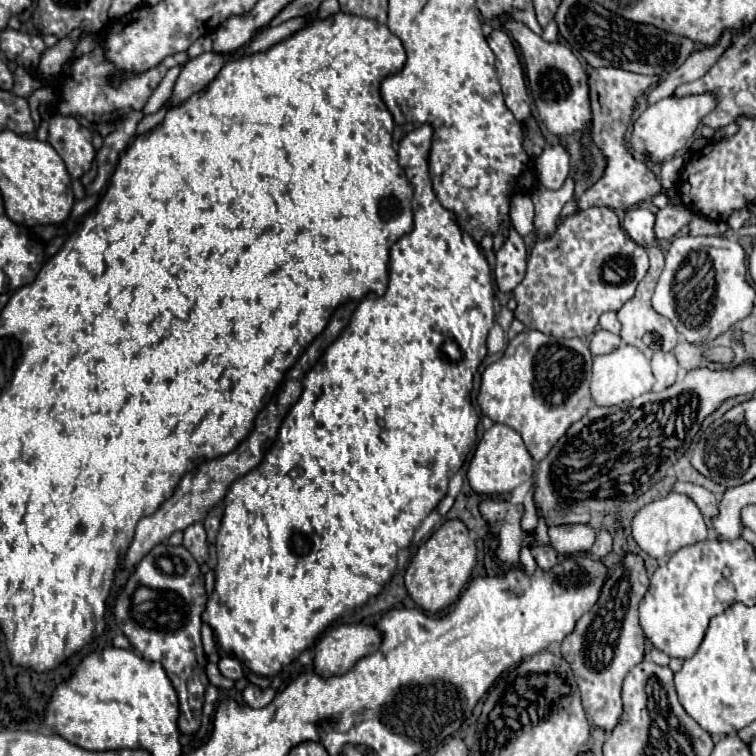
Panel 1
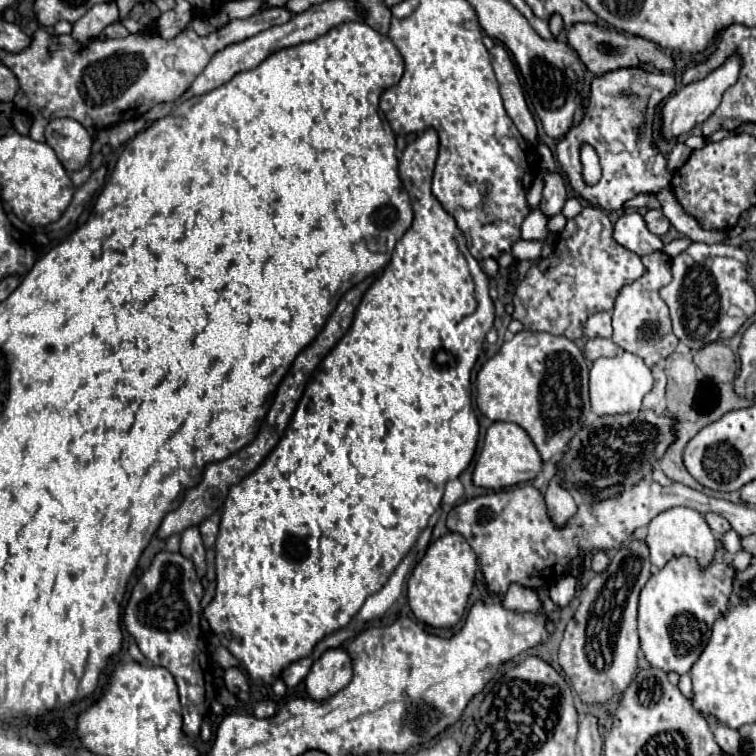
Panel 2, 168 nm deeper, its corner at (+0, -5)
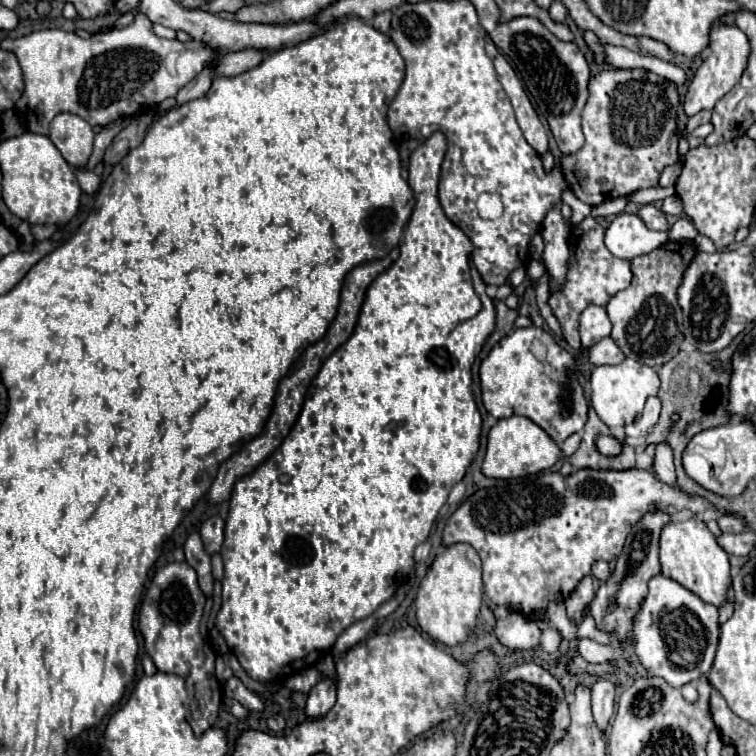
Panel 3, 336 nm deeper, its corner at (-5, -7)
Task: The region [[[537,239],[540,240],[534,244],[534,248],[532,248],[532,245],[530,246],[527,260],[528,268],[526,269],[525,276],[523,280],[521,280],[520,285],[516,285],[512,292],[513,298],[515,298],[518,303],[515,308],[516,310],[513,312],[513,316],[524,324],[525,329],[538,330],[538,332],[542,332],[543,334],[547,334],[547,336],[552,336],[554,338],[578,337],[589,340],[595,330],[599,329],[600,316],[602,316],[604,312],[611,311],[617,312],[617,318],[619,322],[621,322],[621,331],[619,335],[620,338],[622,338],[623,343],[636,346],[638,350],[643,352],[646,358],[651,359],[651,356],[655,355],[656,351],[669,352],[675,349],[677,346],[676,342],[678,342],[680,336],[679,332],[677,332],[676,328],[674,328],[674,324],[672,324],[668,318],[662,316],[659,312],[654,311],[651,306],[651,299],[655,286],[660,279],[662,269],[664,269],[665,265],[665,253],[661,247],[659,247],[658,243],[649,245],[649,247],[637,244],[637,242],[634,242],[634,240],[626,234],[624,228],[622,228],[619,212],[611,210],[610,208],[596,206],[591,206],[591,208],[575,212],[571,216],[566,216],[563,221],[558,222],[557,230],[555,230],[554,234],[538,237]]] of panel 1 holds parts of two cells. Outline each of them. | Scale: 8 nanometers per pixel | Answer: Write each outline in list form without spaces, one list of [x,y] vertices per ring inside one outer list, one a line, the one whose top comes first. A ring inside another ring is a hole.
[[[591,206],[591,208],[575,212],[571,216],[566,216],[563,221],[558,222],[557,230],[555,230],[554,234],[538,237],[537,239],[540,240],[534,244],[534,248],[532,248],[532,245],[530,246],[529,257],[527,260],[528,268],[526,269],[525,276],[523,280],[521,280],[520,285],[516,285],[512,292],[513,298],[515,298],[518,303],[515,308],[516,310],[513,312],[513,316],[524,324],[525,329],[538,330],[538,332],[542,332],[543,334],[547,334],[547,336],[552,336],[554,338],[578,337],[589,340],[595,330],[599,329],[600,316],[602,316],[604,312],[620,311],[620,308],[634,297],[637,284],[646,277],[649,270],[647,247],[637,244],[637,242],[634,242],[634,240],[626,234],[624,228],[622,228],[619,212],[611,210],[610,208]]]
[[[658,243],[649,245],[649,247],[647,247],[647,252],[649,256],[648,273],[646,277],[637,284],[634,297],[629,300],[629,302],[626,302],[626,304],[620,308],[620,311],[617,312],[617,318],[619,322],[621,322],[621,331],[619,335],[623,343],[636,346],[638,350],[643,352],[646,358],[651,359],[651,356],[655,355],[656,351],[673,351],[677,346],[676,342],[678,342],[680,335],[676,328],[674,328],[674,324],[672,324],[668,318],[652,309],[651,299],[655,286],[660,279],[662,269],[664,269],[665,253],[661,247],[659,247]]]

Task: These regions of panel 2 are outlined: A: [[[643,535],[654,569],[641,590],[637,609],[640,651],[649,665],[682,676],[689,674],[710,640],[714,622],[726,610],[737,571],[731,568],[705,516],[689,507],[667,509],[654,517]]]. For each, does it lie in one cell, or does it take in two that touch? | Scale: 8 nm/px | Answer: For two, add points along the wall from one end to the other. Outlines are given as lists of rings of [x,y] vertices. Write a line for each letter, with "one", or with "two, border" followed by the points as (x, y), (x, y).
A: two, border (721, 548), (706, 568), (702, 568), (693, 558), (681, 555), (674, 556), (656, 570)

